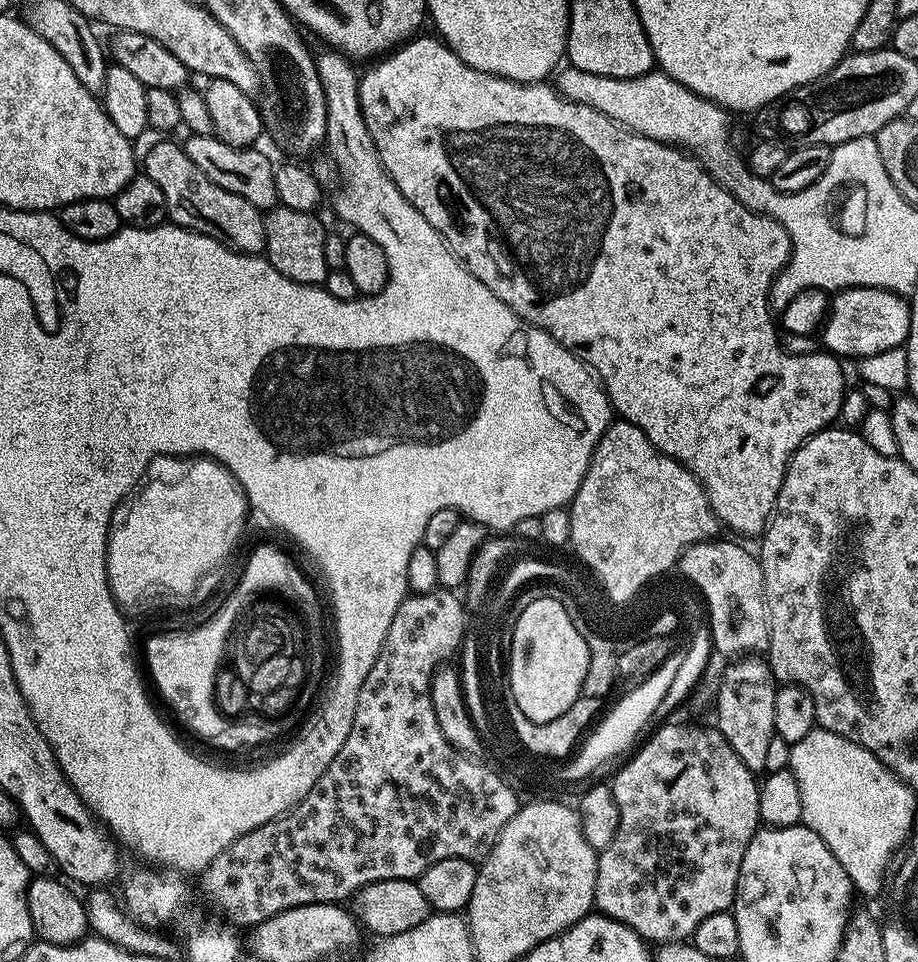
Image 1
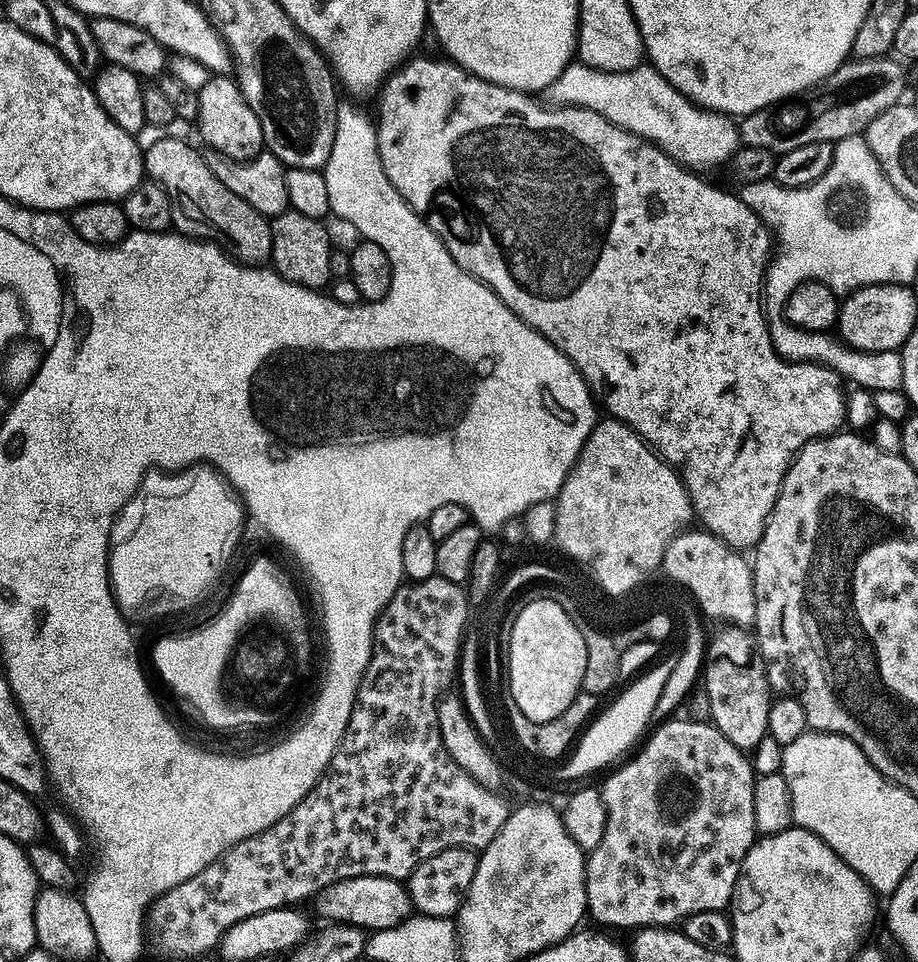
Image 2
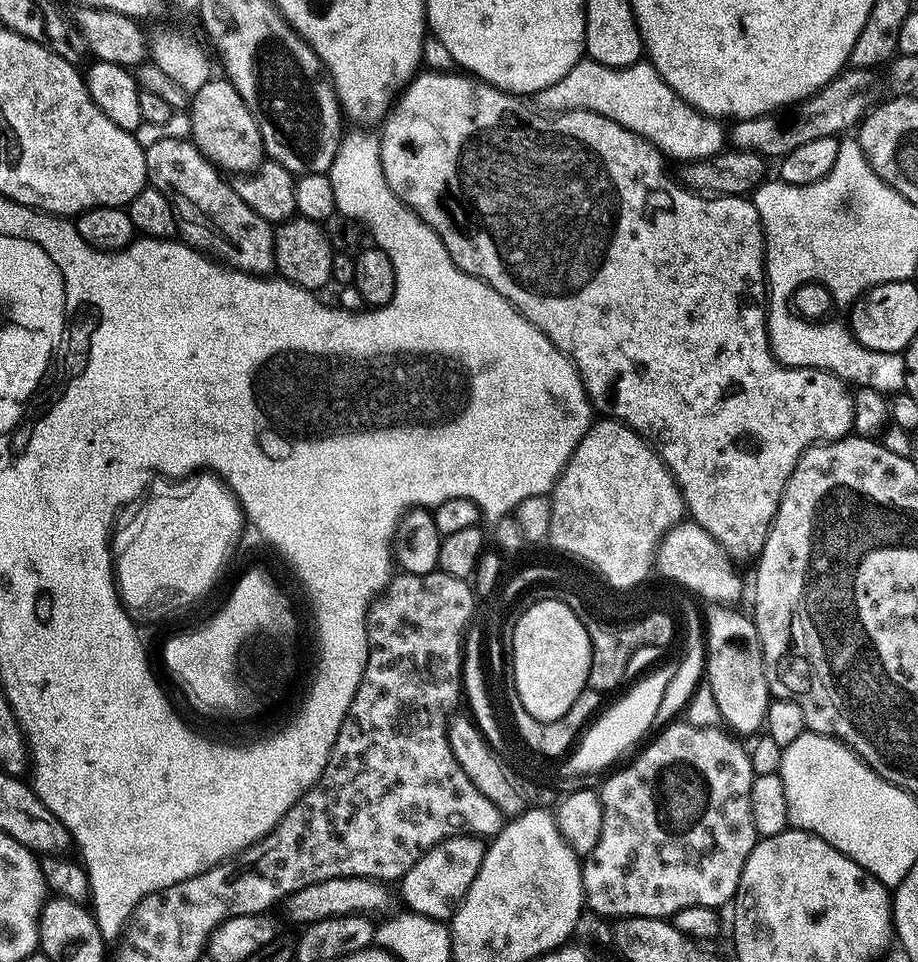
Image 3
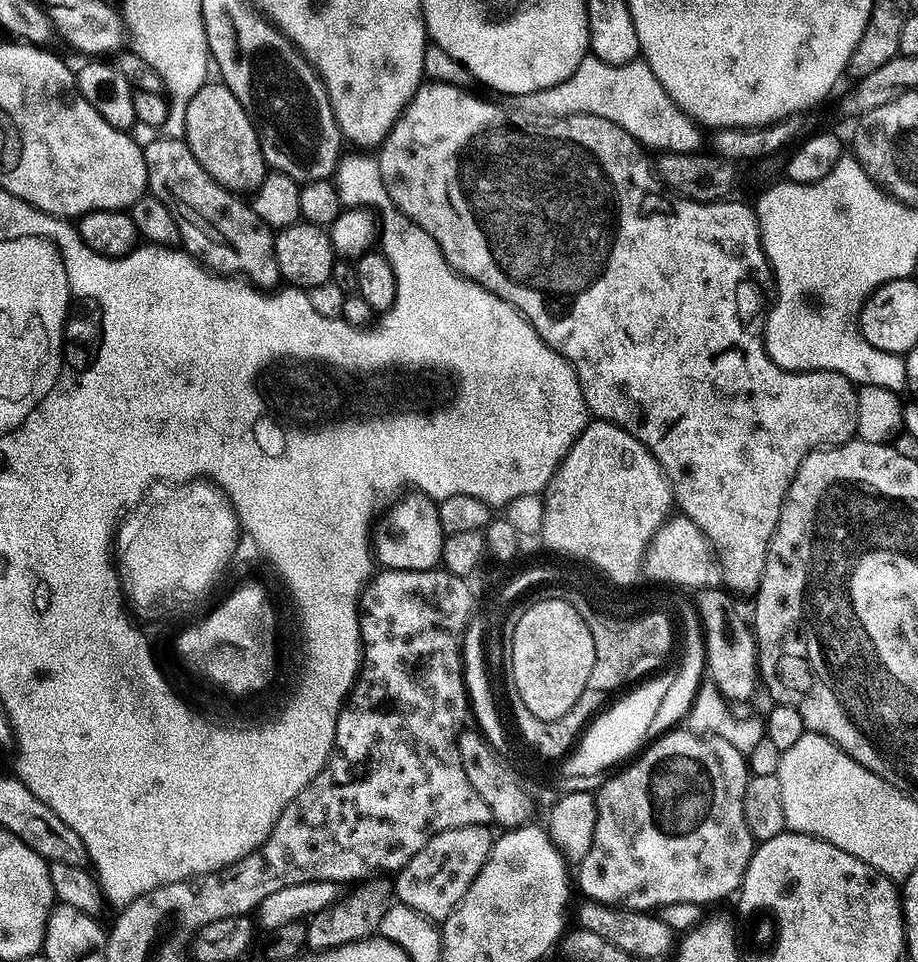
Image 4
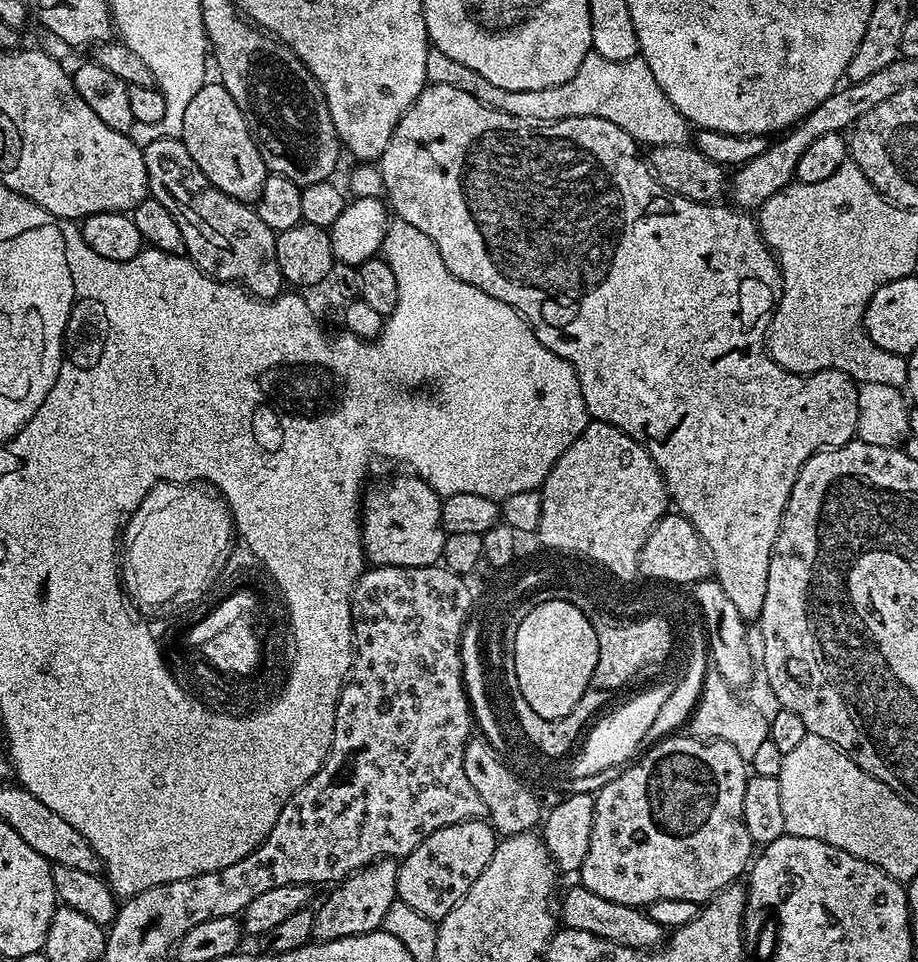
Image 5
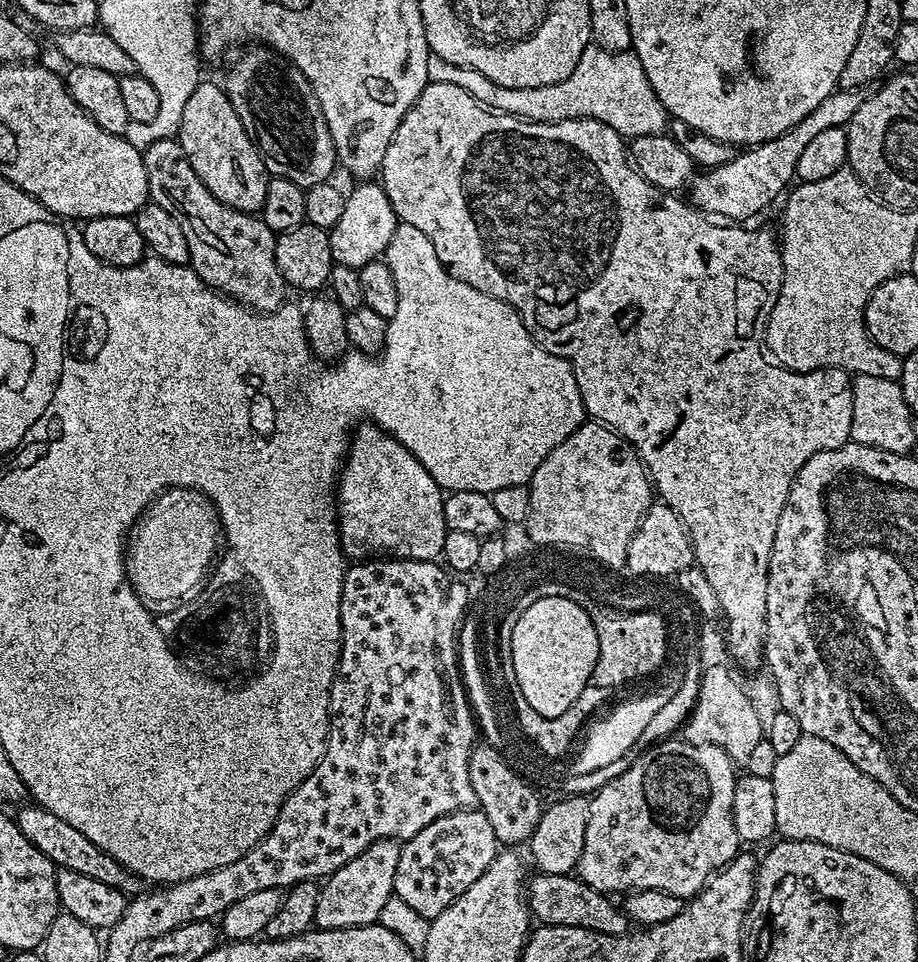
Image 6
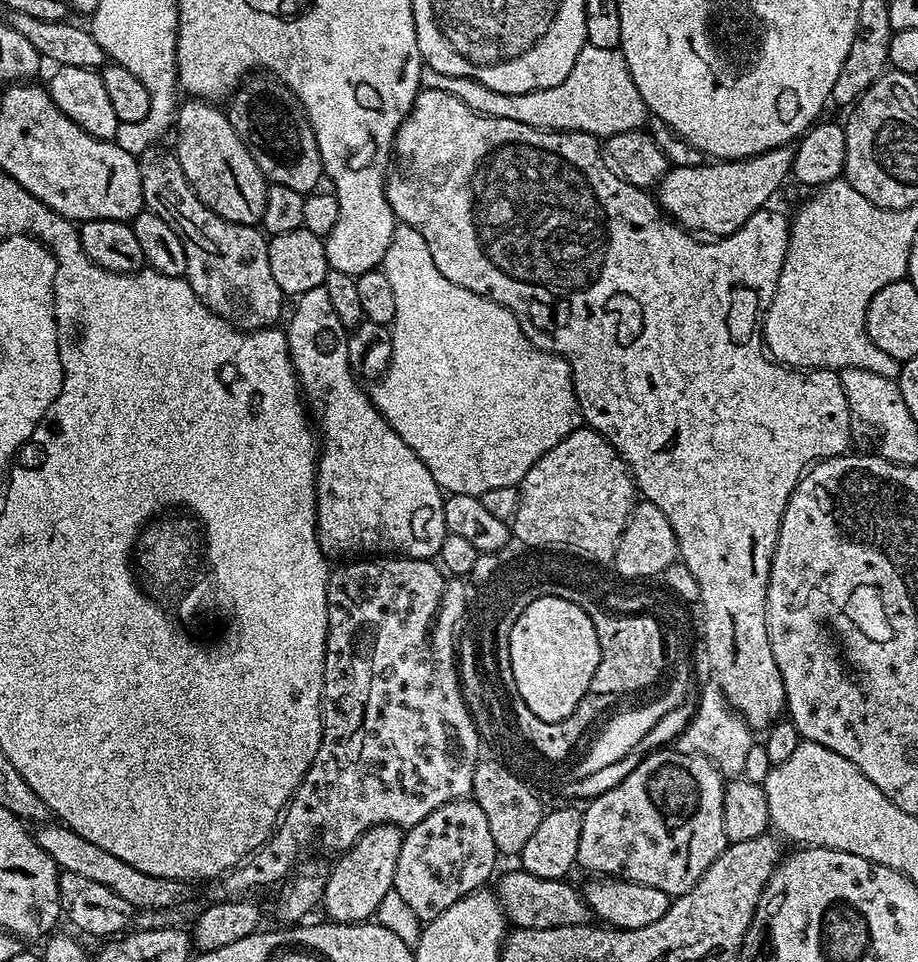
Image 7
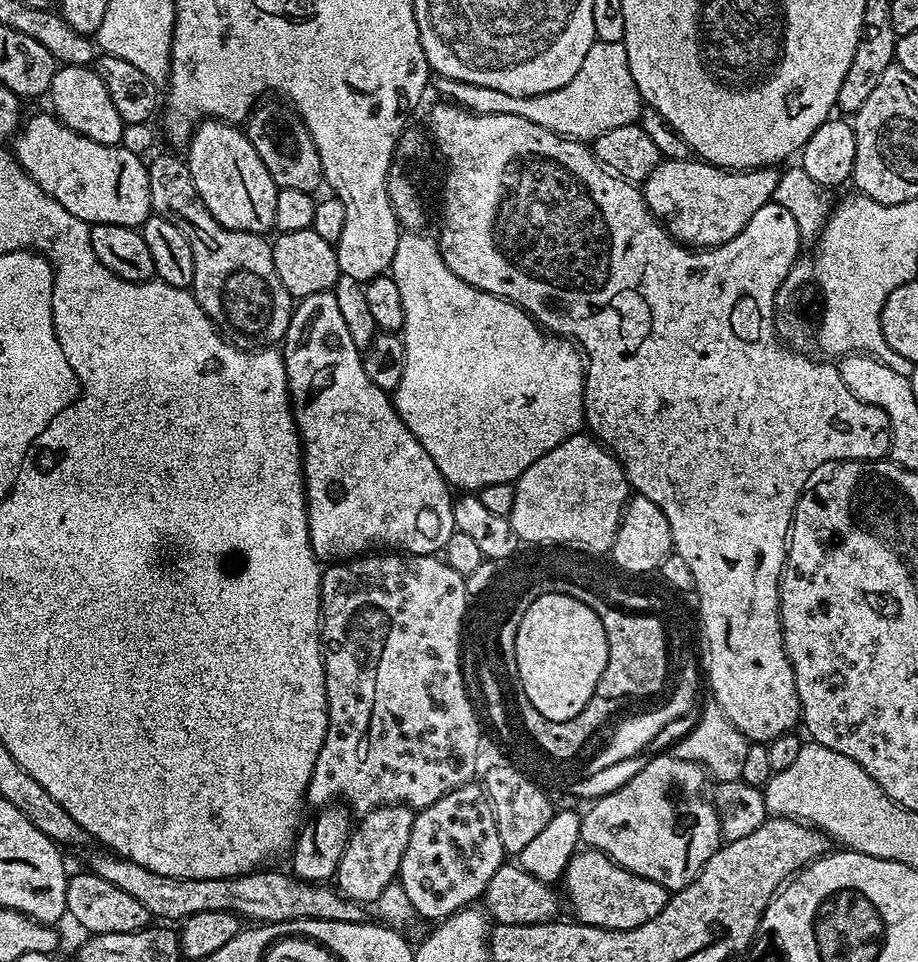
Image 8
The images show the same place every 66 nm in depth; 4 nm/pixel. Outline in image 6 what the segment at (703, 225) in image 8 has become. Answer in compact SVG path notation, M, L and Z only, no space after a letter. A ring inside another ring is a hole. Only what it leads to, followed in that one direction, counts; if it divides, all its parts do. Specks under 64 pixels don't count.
M843 90L832 92L809 116L798 122L798 126L792 131L774 140L768 140L765 144L758 144L741 151L732 161L707 169L706 174L700 174L704 176L697 175L690 186L691 203L709 217L719 218L724 222L748 222L744 220L758 215L767 204L781 199L782 193L793 183L798 157L801 156L802 150L806 150L807 144L817 134L822 134L822 130L848 125L860 109L861 103L860 92Z

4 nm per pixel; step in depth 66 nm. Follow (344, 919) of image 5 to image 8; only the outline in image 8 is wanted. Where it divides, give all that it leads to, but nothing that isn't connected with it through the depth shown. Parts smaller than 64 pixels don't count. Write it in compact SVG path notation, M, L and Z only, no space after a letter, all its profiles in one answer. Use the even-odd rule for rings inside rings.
M387 804L359 817L334 877L335 887L345 898L361 906L368 906L371 900L372 903L379 901L382 890L397 879L402 854L406 854L406 846L410 842L413 819L413 809L405 804Z

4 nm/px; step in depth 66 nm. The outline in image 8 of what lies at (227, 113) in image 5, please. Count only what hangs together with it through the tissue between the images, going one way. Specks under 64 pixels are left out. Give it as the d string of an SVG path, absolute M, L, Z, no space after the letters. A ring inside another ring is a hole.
M211 118L197 124L186 151L186 167L192 185L217 222L239 232L268 234L275 229L276 183L270 178L266 166L262 166L258 150L254 150L247 135L237 125Z

